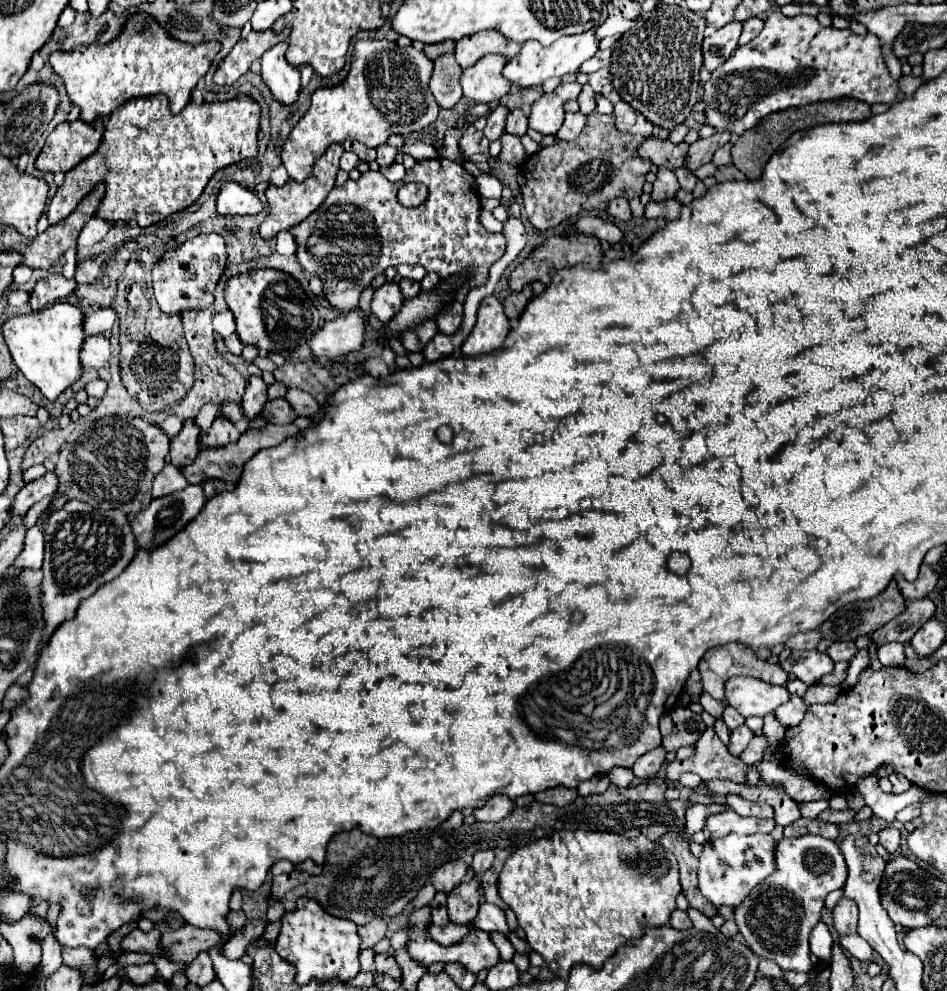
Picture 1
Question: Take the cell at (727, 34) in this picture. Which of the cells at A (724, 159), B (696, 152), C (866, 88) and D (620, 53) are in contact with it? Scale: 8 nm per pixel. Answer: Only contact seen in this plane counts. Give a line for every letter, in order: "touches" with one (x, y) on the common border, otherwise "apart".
A: apart
B: apart
C: touches (726, 61)
D: touches (701, 50)

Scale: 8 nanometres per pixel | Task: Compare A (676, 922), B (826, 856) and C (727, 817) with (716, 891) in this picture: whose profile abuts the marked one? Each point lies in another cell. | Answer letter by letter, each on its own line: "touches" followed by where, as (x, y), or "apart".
A: apart
B: touches (765, 878)
C: touches (741, 833)

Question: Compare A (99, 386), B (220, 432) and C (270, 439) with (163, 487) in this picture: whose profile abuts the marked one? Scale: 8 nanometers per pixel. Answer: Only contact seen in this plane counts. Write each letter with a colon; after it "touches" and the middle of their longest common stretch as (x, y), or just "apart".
A: apart
B: apart
C: touches (184, 476)

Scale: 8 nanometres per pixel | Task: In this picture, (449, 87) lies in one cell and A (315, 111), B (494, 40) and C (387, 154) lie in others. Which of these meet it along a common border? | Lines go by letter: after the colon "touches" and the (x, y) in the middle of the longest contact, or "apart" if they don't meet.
A: touches (430, 78)
B: touches (457, 61)
C: apart

